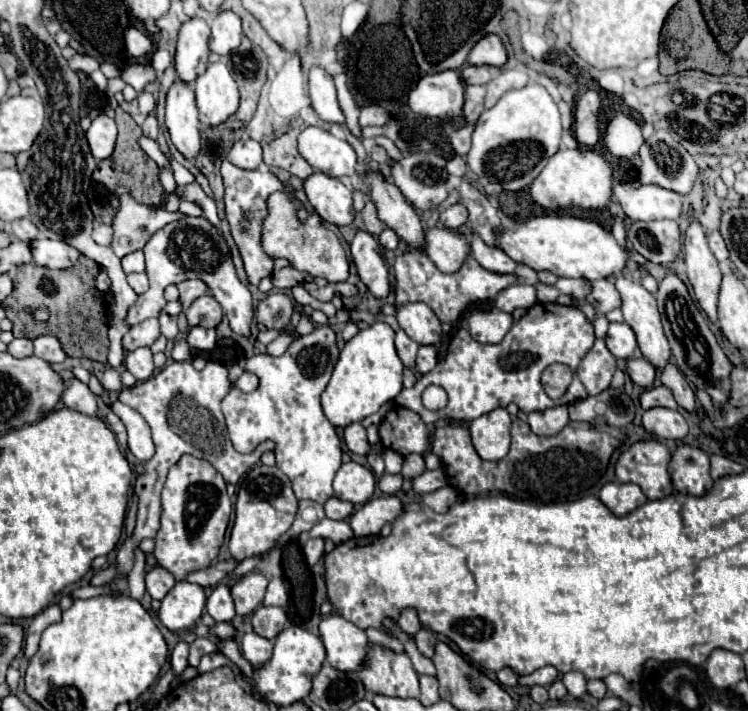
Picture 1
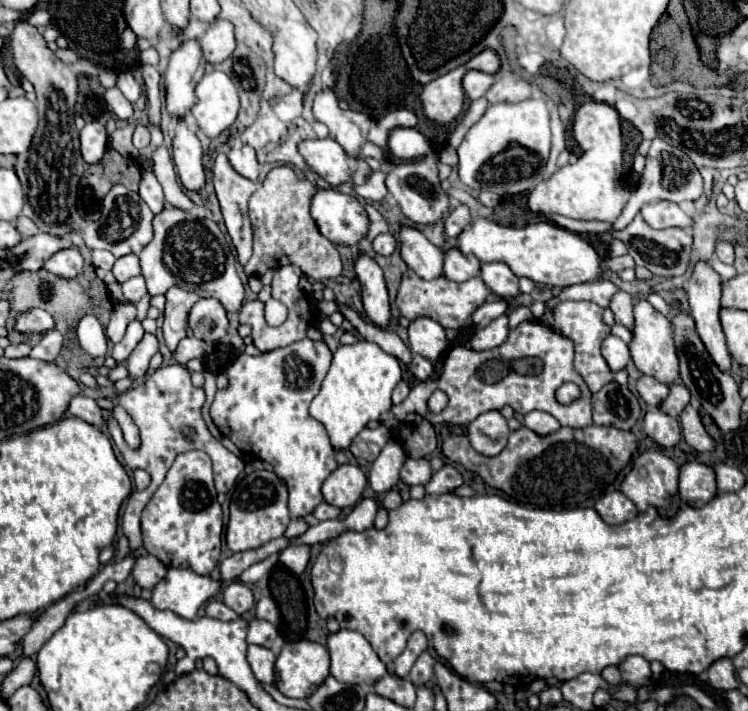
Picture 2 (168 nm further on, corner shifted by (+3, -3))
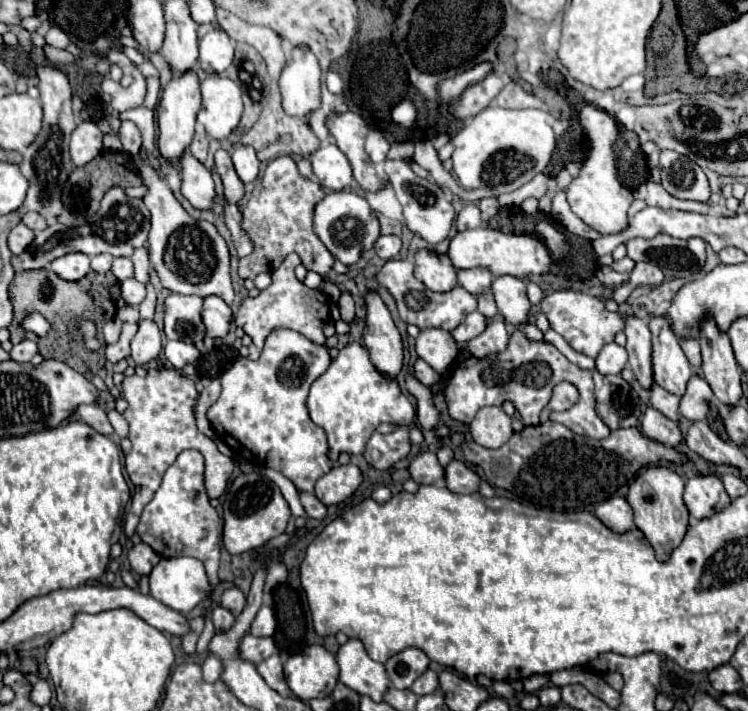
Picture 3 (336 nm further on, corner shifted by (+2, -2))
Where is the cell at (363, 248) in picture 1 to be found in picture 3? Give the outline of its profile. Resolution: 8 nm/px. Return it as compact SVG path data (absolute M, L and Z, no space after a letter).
M368 293L366 299L366 329L364 329L364 347L370 353L370 361L374 367L388 379L396 379L404 353L402 353L402 337L376 293Z

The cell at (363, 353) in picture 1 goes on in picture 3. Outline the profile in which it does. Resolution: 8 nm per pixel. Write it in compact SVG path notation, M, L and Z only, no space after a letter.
M360 343L346 345L332 365L322 373L310 387L306 407L310 419L324 429L328 439L328 457L336 463L340 453L358 455L364 453L364 447L370 435L380 423L408 425L416 417L416 409L402 395L394 379L382 377L368 359L368 351Z

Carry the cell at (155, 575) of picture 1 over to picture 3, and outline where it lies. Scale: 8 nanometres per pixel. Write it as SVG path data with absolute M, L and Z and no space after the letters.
M140 541L128 551L128 561L138 575L148 575L152 571L152 567L160 561L160 555L150 545Z

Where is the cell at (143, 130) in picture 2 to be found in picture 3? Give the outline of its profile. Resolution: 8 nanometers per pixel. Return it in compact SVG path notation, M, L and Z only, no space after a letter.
M122 121L120 131L118 131L118 137L120 137L120 141L122 141L126 153L136 155L136 153L140 151L140 147L142 147L142 137L140 137L138 127L134 127L134 123Z

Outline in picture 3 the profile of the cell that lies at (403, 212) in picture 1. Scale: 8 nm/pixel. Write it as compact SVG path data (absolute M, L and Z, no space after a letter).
M420 251L414 255L416 277L436 293L446 293L458 285L456 269L450 263L448 255L436 255L430 251Z

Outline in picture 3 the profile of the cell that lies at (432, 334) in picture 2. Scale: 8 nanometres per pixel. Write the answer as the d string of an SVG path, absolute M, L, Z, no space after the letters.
M426 329L420 331L416 339L416 353L420 359L424 359L438 375L444 375L450 365L454 363L458 355L458 345L454 339L450 339L448 331L438 331L438 329Z

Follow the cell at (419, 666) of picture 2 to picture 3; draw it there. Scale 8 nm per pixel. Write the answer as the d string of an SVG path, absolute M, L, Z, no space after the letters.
M428 669L414 681L410 691L416 695L428 695L428 693L434 693L436 687L438 687L438 675L432 669Z

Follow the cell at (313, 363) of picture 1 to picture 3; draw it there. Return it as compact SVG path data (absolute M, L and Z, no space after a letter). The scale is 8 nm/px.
M274 329L266 337L264 349L260 359L236 359L236 363L220 377L222 381L222 395L218 401L208 409L206 417L220 441L224 441L234 455L252 461L262 467L270 467L280 471L288 477L298 491L314 491L314 483L332 469L334 463L328 459L328 443L326 433L312 423L306 411L306 395L314 379L322 375L330 365L330 355L326 347L310 343L304 335L292 329Z

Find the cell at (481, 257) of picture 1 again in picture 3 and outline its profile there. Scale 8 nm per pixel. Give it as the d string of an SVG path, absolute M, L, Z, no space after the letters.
M496 277L492 283L492 293L496 297L498 311L502 313L510 331L518 329L528 321L530 301L526 297L526 285L518 277Z

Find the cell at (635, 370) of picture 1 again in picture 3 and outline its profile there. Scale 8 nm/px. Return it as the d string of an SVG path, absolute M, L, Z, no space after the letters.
M654 385L650 391L650 403L654 409L658 409L662 415L666 415L672 421L680 421L680 413L678 413L678 403L680 397L670 395L666 389L662 389L660 385Z

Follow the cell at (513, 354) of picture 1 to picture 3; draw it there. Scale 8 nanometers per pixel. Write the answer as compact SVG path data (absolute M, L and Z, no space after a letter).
M514 331L510 335L510 343L508 343L506 351L478 359L470 367L458 367L452 373L452 379L448 381L444 393L446 393L448 411L450 411L452 419L456 419L460 423L470 423L472 417L482 407L502 405L504 401L512 401L514 407L518 409L518 413L522 415L524 425L538 425L540 411L548 405L548 401L552 397L552 389L560 381L570 381L578 389L580 401L576 401L576 405L572 405L566 411L560 411L560 413L552 411L550 419L562 423L564 427L568 427L576 435L586 435L590 439L608 437L610 429L596 415L596 409L594 409L596 401L594 401L592 373L570 363L554 345L550 345L546 341L542 341L542 343L528 341L522 331Z

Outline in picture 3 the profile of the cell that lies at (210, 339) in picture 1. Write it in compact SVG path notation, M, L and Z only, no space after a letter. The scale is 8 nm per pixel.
M168 341L164 345L164 357L174 369L182 369L186 363L194 363L200 353L196 347L190 347L188 343L178 343L178 341Z

